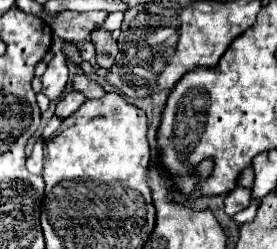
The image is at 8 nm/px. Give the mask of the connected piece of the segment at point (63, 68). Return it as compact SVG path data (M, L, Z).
M54 36L50 52L52 52L52 60L48 62L48 68L46 68L44 76L42 76L42 86L44 86L42 92L48 98L56 100L56 98L62 96L62 90L68 84L68 66L66 66L68 56L64 52L64 40Z

